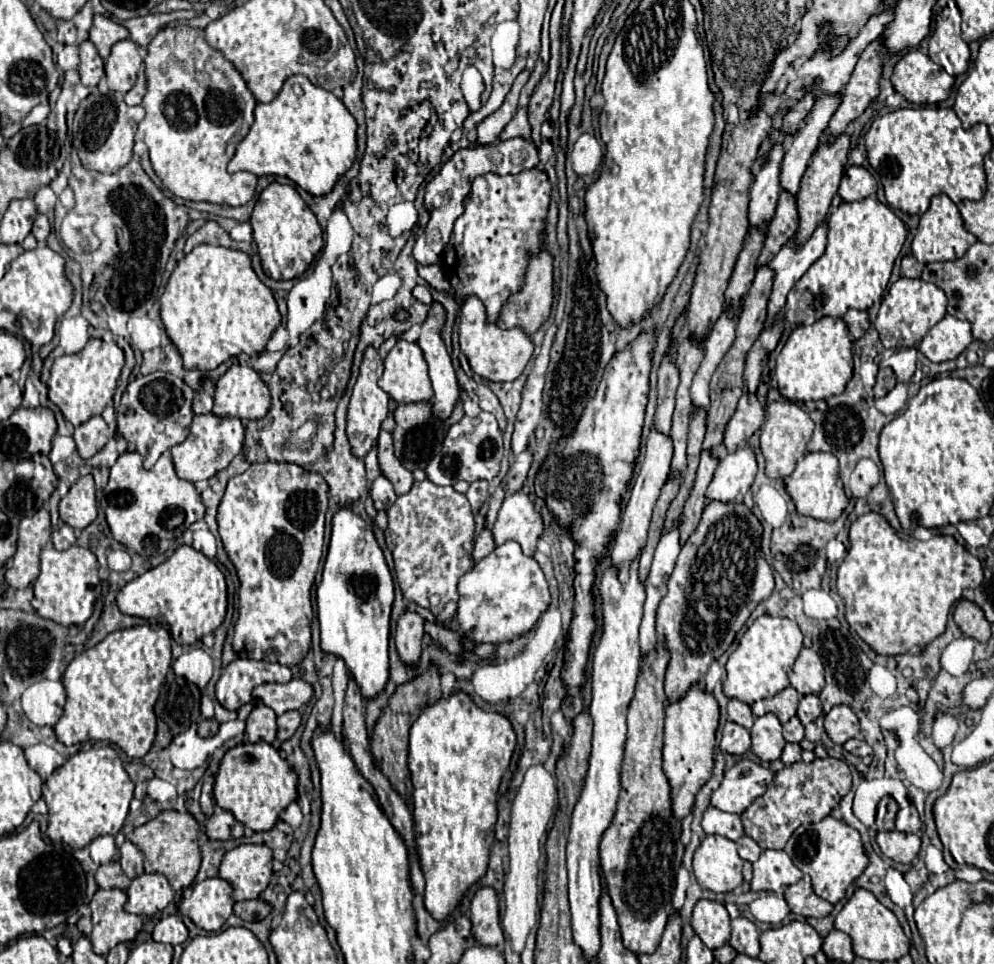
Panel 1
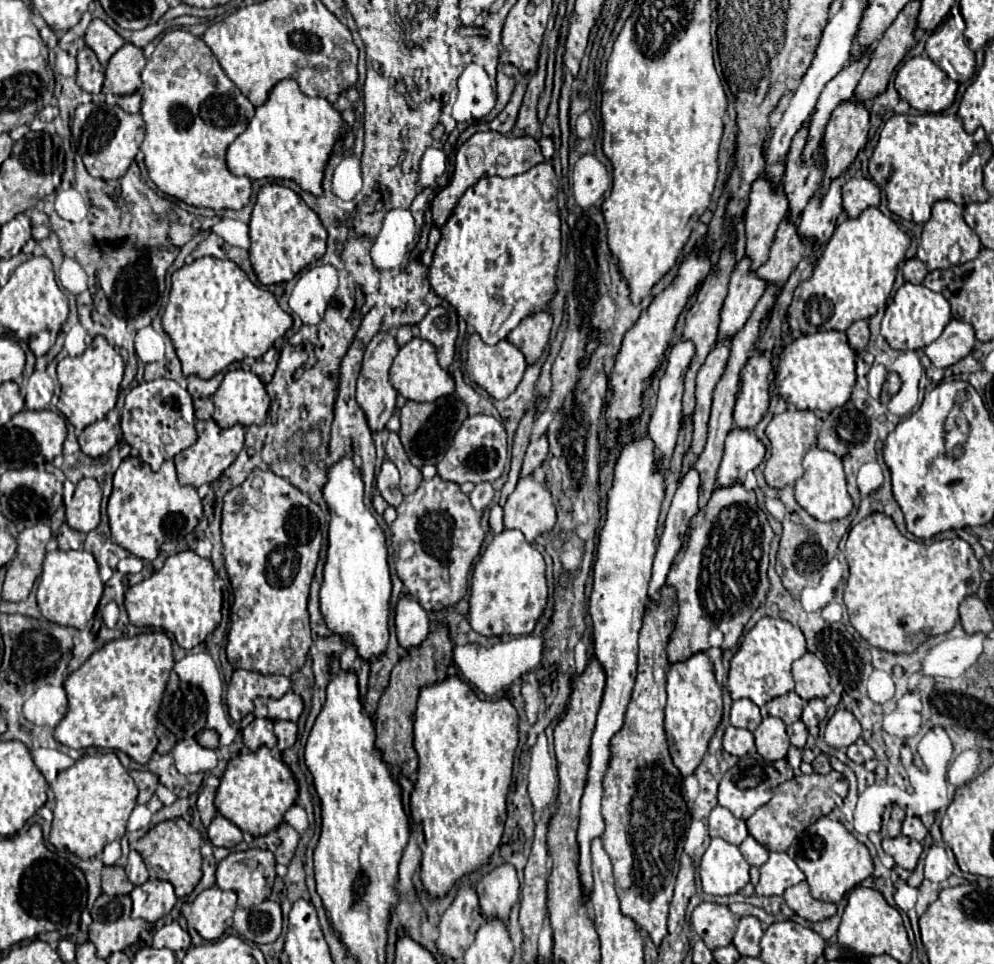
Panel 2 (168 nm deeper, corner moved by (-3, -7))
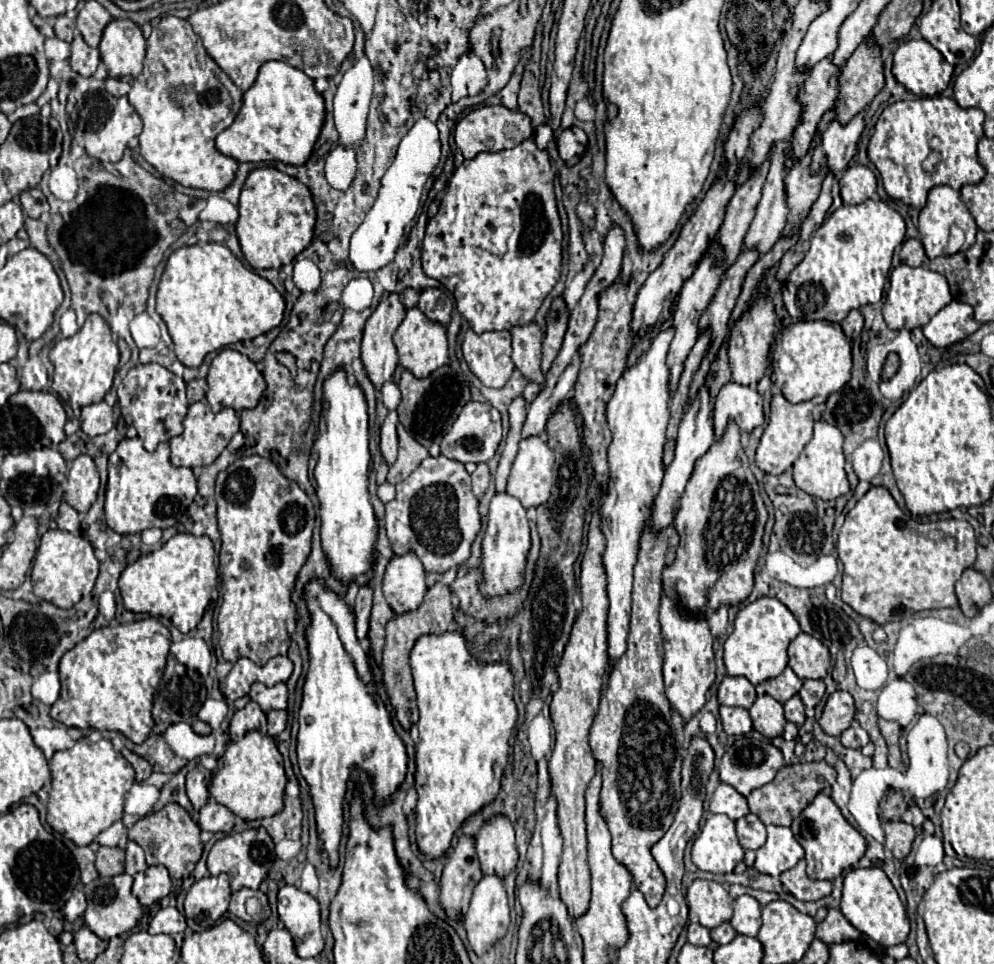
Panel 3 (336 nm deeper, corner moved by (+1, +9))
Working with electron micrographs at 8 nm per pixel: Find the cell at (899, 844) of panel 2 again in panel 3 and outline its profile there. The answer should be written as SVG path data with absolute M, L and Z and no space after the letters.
M890 820L882 824L884 832L886 832L886 842L884 846L892 852L892 856L896 860L904 860L912 848L912 840L916 836L914 826L902 822L902 820Z

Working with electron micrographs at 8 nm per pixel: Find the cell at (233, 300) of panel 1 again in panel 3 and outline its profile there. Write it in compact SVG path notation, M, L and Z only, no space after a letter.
M208 242L184 246L170 254L158 284L156 312L168 326L168 332L176 346L174 352L178 360L186 366L200 366L208 352L220 350L234 342L252 340L276 328L284 316L284 298L266 278L248 270L226 246L218 242Z

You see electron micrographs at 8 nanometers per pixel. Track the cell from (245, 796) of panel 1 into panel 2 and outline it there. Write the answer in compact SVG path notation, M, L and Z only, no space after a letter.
M260 746L256 752L238 754L228 762L224 776L220 778L214 804L218 812L234 822L242 832L250 832L258 838L278 828L278 824L284 820L286 810L294 806L296 798L298 786L288 764L274 758L268 748Z

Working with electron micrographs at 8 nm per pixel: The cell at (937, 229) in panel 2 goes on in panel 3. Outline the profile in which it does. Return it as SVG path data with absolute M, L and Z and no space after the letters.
M936 186L930 190L928 204L922 208L920 218L918 218L918 240L924 244L925 254L928 258L942 256L942 250L948 244L948 234L950 234L952 226L960 226L964 230L966 242L964 242L962 250L968 250L974 244L978 226L976 226L972 214L968 212L968 206L960 200L960 194L956 190L952 190L950 186Z

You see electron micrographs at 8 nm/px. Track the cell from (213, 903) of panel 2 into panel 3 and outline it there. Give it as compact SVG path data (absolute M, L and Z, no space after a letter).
M206 876L192 884L186 894L184 910L202 928L210 928L222 918L230 902L230 882L228 876Z

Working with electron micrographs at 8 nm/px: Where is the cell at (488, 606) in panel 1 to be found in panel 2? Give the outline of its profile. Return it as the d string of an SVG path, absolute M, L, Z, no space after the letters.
M504 530L494 536L492 544L474 566L470 586L468 622L482 636L526 636L546 610L548 586L544 576L542 554L524 540L520 530Z

